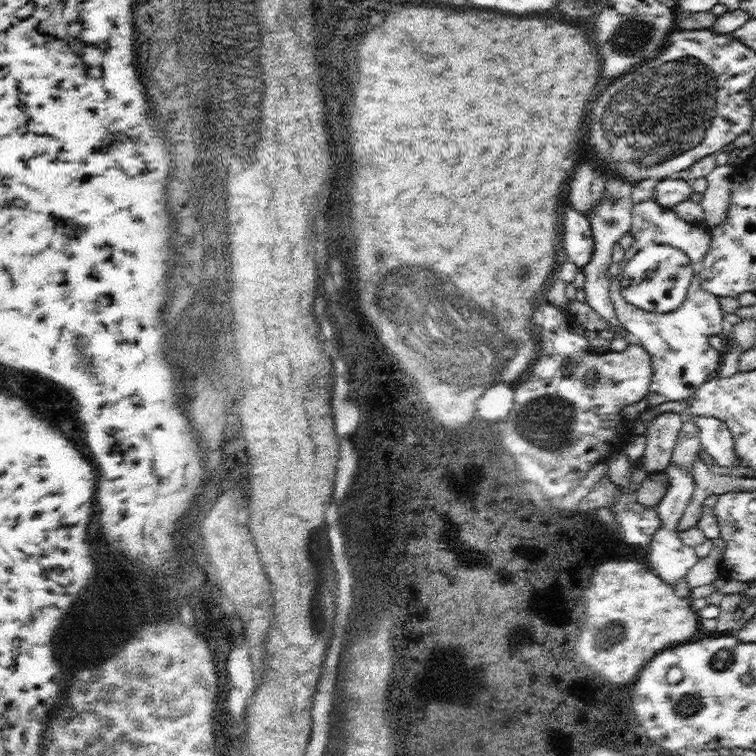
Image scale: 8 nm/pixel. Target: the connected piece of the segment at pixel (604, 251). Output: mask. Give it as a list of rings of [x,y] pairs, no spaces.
[[[609,178],[607,180],[607,188],[605,188],[605,194],[603,194],[603,202],[597,206],[595,214],[587,216],[589,224],[591,224],[591,232],[593,232],[593,242],[595,242],[595,252],[593,252],[593,258],[591,262],[585,264],[583,272],[585,272],[585,302],[597,312],[597,316],[603,318],[605,322],[605,330],[613,332],[615,338],[623,338],[627,344],[633,342],[633,338],[627,334],[627,330],[619,324],[617,316],[615,316],[615,310],[613,310],[613,302],[611,302],[611,296],[609,296],[609,288],[613,284],[613,278],[609,276],[609,266],[611,266],[611,246],[625,234],[631,230],[631,190],[633,190],[635,184],[631,182],[625,182],[621,178]]]

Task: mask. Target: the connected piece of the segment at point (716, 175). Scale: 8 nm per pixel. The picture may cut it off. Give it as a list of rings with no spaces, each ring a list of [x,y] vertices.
[[[717,166],[711,174],[705,176],[707,180],[707,190],[701,196],[701,208],[703,208],[703,226],[715,228],[725,220],[727,208],[729,208],[729,198],[731,198],[731,174],[735,168],[731,166]]]

